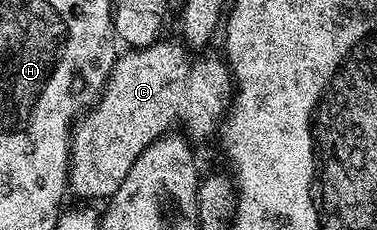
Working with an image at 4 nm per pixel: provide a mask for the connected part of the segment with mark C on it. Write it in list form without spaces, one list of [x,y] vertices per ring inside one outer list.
[[[159,39],[142,48],[131,48],[115,60],[110,78],[97,101],[75,120],[70,130],[70,180],[69,188],[82,197],[108,199],[124,183],[124,175],[132,171],[132,163],[140,159],[140,151],[158,137],[180,126],[181,132],[191,142],[206,141],[217,134],[232,96],[232,78],[225,60],[190,62],[191,54],[182,43],[173,45]]]

